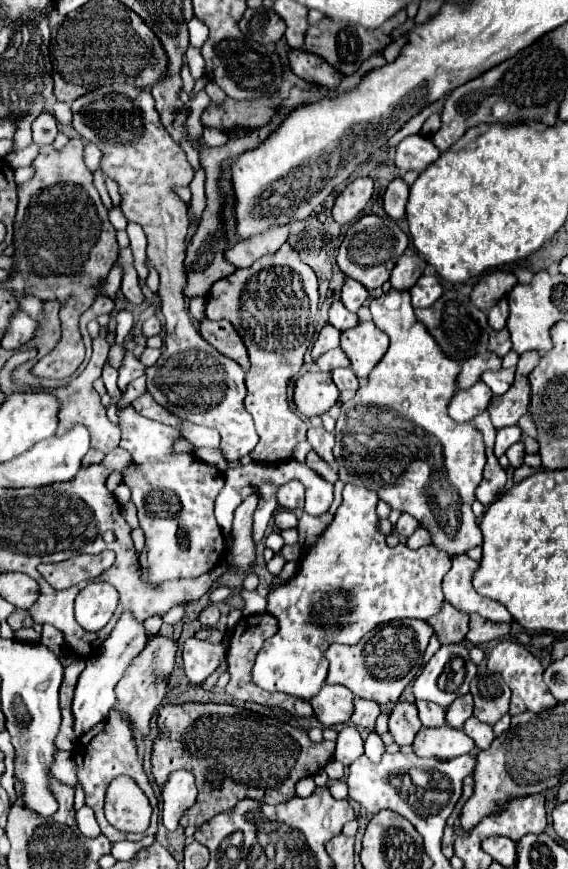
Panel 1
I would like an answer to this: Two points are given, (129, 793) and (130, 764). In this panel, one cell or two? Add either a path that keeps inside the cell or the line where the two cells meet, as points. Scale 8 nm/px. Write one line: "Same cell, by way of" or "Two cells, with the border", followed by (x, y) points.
Two cells, with the border (146, 829), (150, 826), (152, 806), (145, 792), (141, 790), (139, 785), (136, 785), (135, 779), (127, 775), (115, 778), (109, 784), (105, 796)

